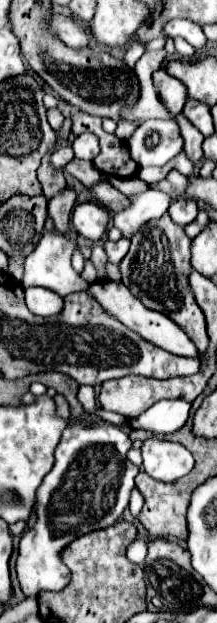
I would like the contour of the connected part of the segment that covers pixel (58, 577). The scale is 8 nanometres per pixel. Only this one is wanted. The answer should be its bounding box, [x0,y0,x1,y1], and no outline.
[17,422,139,596]

